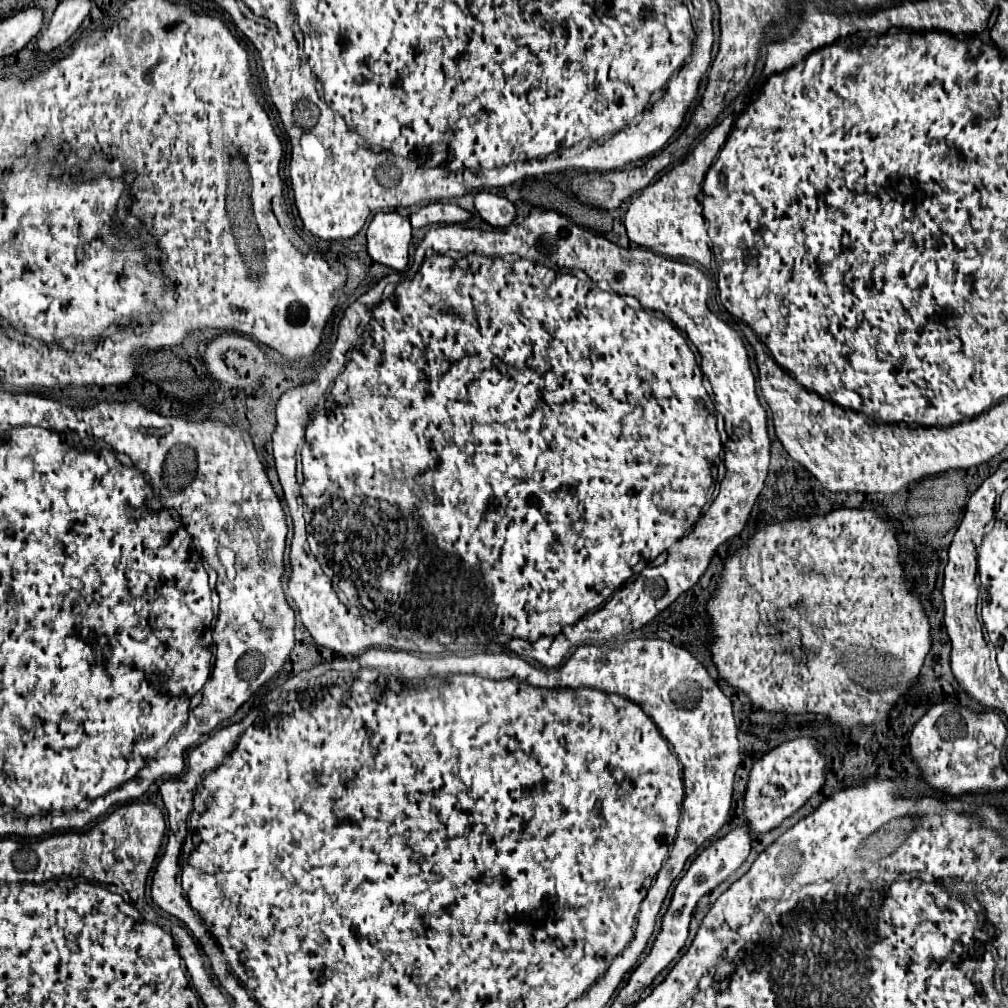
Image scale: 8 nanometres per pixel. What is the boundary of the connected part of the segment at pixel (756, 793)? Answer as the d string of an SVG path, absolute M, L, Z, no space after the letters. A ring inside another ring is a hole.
M808 737L786 741L760 757L750 771L744 795L744 815L748 819L748 827L756 833L778 827L786 817L796 813L814 793L820 791L826 781L826 767L826 755L818 749L816 741Z

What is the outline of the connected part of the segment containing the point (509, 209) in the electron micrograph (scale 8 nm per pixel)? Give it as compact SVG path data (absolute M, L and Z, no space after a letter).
M478 193L474 197L474 207L480 213L480 217L490 223L492 227L510 227L516 219L516 207L512 201L500 195L492 193Z

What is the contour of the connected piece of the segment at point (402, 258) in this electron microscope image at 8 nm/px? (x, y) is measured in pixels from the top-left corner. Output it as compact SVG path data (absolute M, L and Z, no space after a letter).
M378 213L368 227L368 255L386 267L402 271L408 263L412 225L398 213Z

